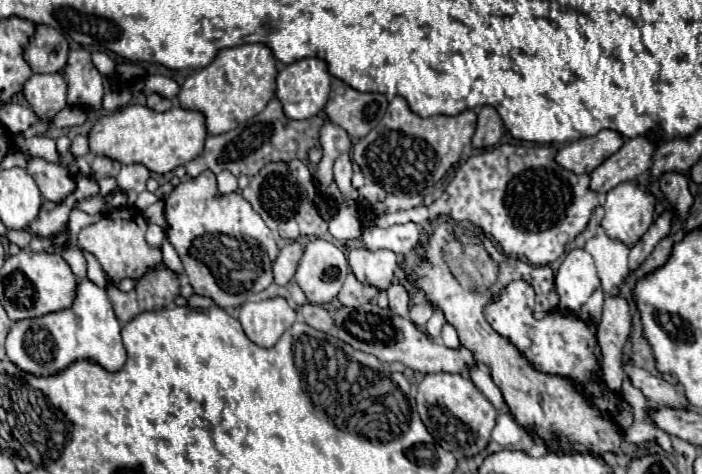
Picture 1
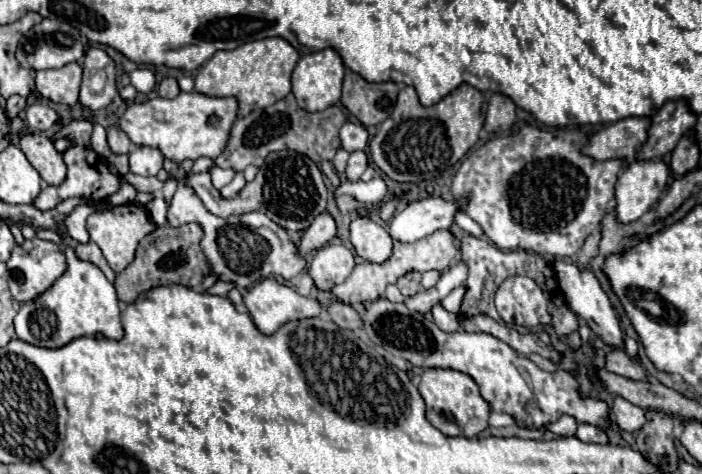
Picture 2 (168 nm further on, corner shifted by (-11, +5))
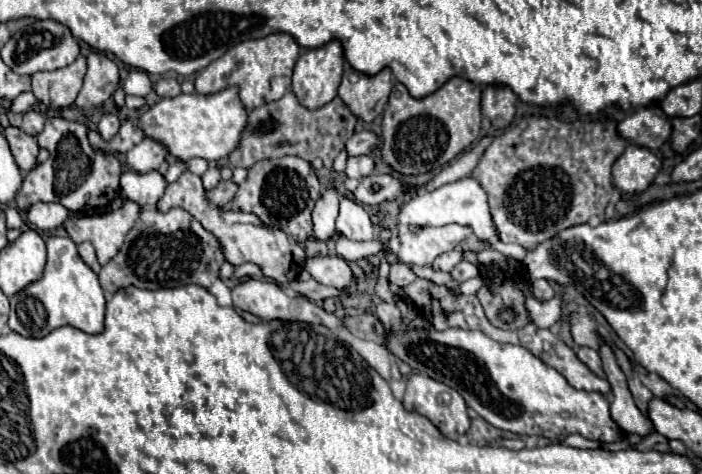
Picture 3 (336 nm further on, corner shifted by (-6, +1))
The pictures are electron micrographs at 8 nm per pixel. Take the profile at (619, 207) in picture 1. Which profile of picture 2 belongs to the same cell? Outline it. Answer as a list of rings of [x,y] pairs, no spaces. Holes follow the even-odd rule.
[[[634,161],[616,183],[616,219],[618,223],[638,221],[650,211],[668,181],[668,167],[662,161]]]

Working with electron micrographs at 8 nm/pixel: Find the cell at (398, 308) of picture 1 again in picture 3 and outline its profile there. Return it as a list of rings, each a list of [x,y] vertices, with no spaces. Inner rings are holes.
[[[395,263],[395,265],[391,265],[389,281],[395,283],[395,285],[399,285],[399,287],[405,287],[411,281],[415,281],[415,275],[413,275],[413,271],[405,263]]]

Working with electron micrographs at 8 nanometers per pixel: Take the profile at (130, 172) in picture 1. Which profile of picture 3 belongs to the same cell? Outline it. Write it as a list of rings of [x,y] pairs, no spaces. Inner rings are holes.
[[[145,137],[139,145],[135,145],[131,151],[127,151],[127,165],[133,171],[147,173],[151,169],[159,169],[159,165],[167,157],[167,147],[155,139]]]

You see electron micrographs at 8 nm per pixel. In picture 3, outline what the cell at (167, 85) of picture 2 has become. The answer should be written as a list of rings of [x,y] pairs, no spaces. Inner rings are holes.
[[[163,77],[159,79],[159,83],[155,85],[155,93],[159,97],[177,97],[181,93],[179,81],[175,77]]]

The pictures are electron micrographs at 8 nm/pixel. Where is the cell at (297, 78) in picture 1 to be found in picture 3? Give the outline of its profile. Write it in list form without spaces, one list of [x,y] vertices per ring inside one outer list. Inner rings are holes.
[[[337,39],[325,43],[317,49],[303,51],[301,57],[297,59],[295,73],[293,73],[293,85],[291,85],[291,91],[297,95],[299,103],[307,109],[319,109],[325,103],[329,103],[337,95],[337,89],[341,83],[341,73],[343,73],[343,63],[345,63],[343,47]]]

